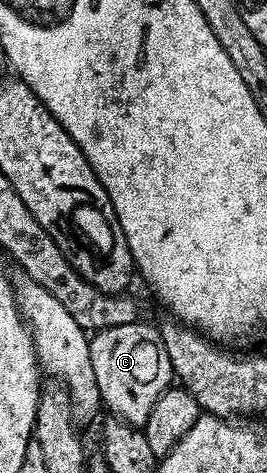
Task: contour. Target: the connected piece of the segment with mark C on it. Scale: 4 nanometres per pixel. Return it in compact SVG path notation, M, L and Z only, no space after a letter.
M143 324L100 329L90 338L93 375L97 375L100 402L108 409L108 414L140 427L149 419L153 403L173 385L169 351L165 351L159 330L154 324Z

